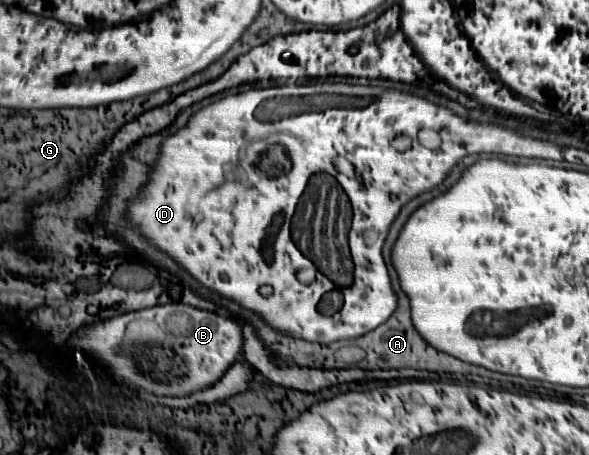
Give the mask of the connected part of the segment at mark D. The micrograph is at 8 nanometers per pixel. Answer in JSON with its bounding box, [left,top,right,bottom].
[129,80,573,343]

